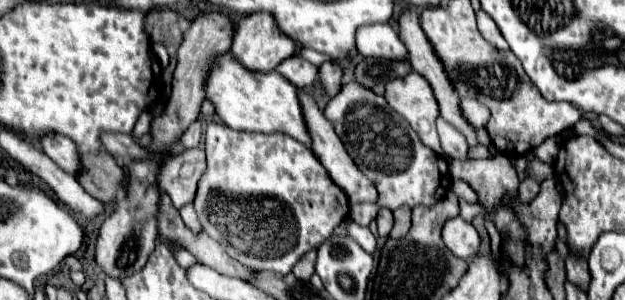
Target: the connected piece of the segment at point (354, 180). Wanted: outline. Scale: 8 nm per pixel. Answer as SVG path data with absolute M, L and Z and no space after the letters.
M298 89L298 99L300 99L300 105L302 105L302 115L304 115L306 129L308 129L308 133L310 133L312 151L316 153L316 157L320 159L320 163L326 167L326 171L330 173L330 177L334 179L334 183L338 183L338 185L346 191L350 203L364 203L364 201L374 203L374 199L378 197L378 193L374 191L374 185L372 185L372 183L362 175L362 171L358 171L358 167L352 163L352 159L350 159L350 155L346 153L342 141L340 141L338 135L334 133L332 123L330 123L330 121L324 117L324 113L318 109L314 97L308 95L306 91Z

